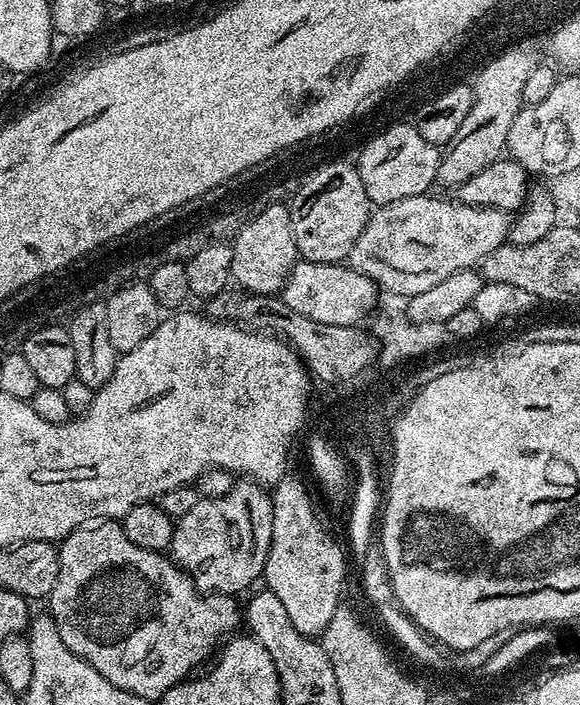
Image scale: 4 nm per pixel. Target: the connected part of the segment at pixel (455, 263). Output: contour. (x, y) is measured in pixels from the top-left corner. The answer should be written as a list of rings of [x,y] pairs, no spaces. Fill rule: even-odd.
[[[432,195],[402,198],[393,204],[377,207],[369,215],[358,242],[354,242],[352,247],[350,264],[363,276],[373,280],[377,289],[384,291],[385,288],[401,298],[417,296],[422,294],[422,290],[430,290],[430,286],[438,286],[442,278],[450,278],[450,274],[458,270],[483,265],[487,256],[506,243],[510,227],[509,213],[497,208],[475,208],[455,199],[439,200]]]

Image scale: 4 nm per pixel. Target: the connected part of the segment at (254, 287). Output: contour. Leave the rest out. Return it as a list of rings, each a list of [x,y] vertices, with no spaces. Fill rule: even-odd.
[[[269,206],[268,212],[254,224],[246,225],[243,235],[237,238],[233,250],[232,280],[240,283],[239,287],[245,293],[271,297],[272,292],[279,293],[283,289],[297,263],[298,253],[288,206]]]

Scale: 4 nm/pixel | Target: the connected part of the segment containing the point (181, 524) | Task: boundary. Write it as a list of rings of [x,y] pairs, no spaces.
[[[244,478],[225,496],[200,498],[184,517],[175,521],[170,559],[192,577],[204,594],[237,594],[259,581],[272,545],[272,498],[265,485]]]

